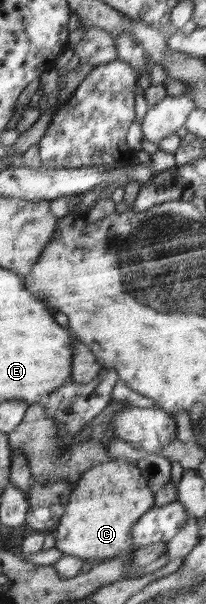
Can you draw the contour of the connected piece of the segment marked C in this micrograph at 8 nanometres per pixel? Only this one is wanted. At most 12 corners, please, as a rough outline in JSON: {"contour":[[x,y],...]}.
{"contour":[[136,463],[93,466],[53,531],[57,550],[111,561],[154,506]]}

